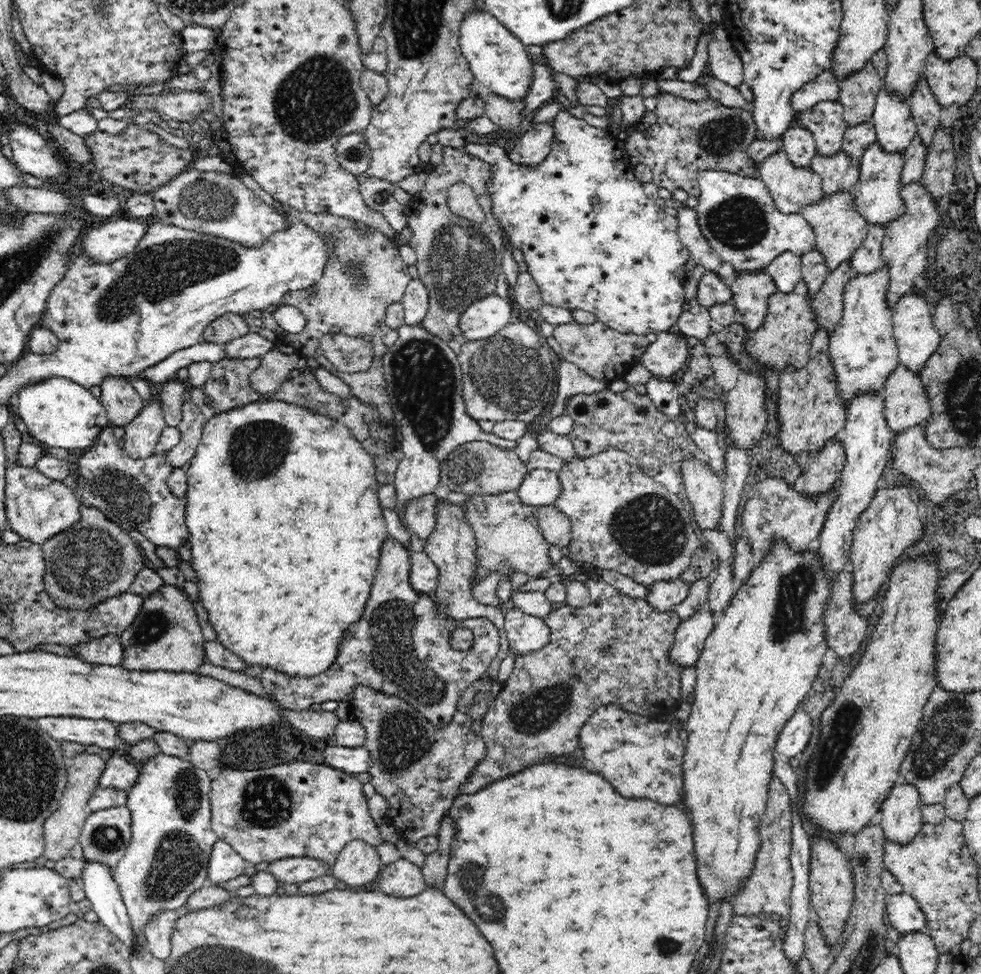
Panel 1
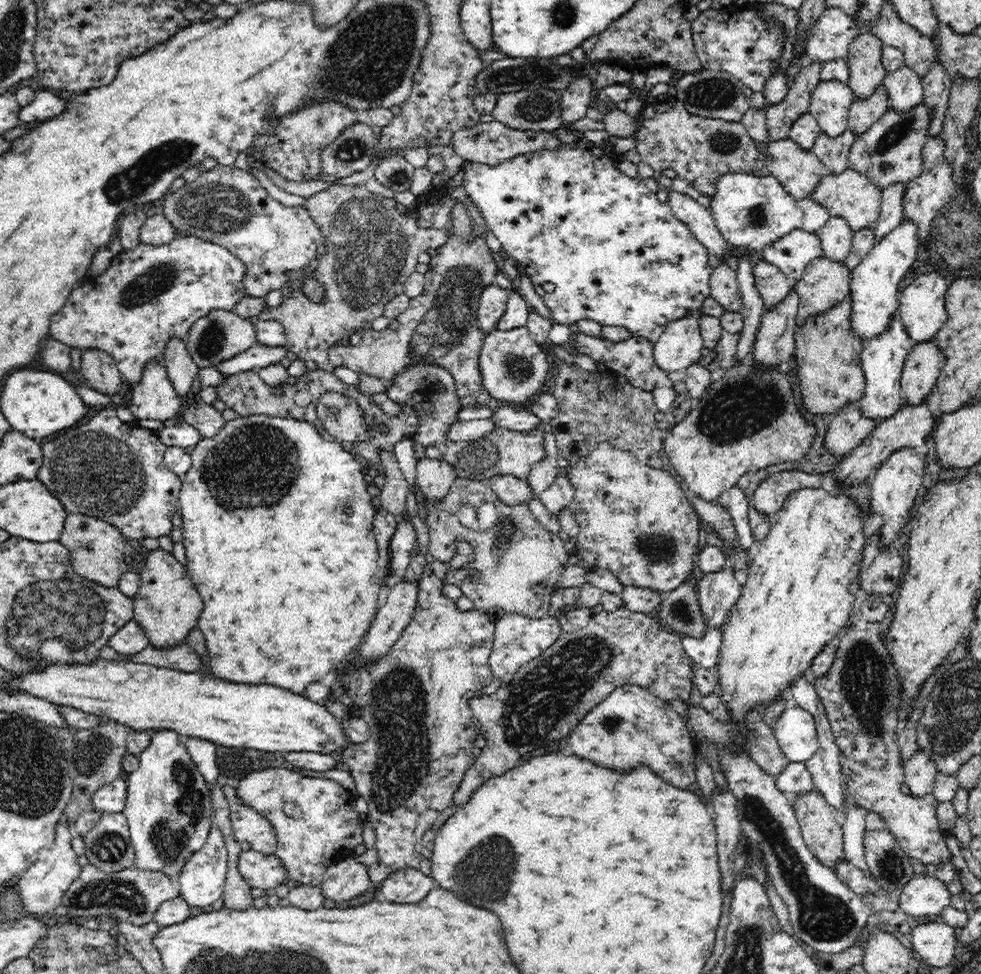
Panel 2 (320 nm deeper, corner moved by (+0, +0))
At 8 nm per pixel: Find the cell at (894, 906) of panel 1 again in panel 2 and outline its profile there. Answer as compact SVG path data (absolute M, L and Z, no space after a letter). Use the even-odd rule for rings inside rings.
M929 873L915 874L901 889L899 906L903 913L918 918L941 914L950 906L946 884Z

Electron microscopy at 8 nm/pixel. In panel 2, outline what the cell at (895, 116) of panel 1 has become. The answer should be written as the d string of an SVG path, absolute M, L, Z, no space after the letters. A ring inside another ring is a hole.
M907 64L887 73L882 85L888 93L892 113L907 113L924 100L922 78L916 76Z

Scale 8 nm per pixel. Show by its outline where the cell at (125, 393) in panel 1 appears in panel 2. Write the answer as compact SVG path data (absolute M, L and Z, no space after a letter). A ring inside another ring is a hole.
M88 349L83 351L81 355L81 364L79 371L80 376L84 376L84 385L97 390L100 394L107 394L109 396L118 394L120 387L122 386L121 374L116 366L115 360L109 356L108 353L101 351L100 349Z

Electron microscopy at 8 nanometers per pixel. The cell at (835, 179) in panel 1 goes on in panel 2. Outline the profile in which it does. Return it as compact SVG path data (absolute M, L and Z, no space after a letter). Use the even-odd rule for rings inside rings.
M848 129L834 138L822 132L810 151L826 165L830 173L840 174L849 168L849 152L856 139L857 136Z

